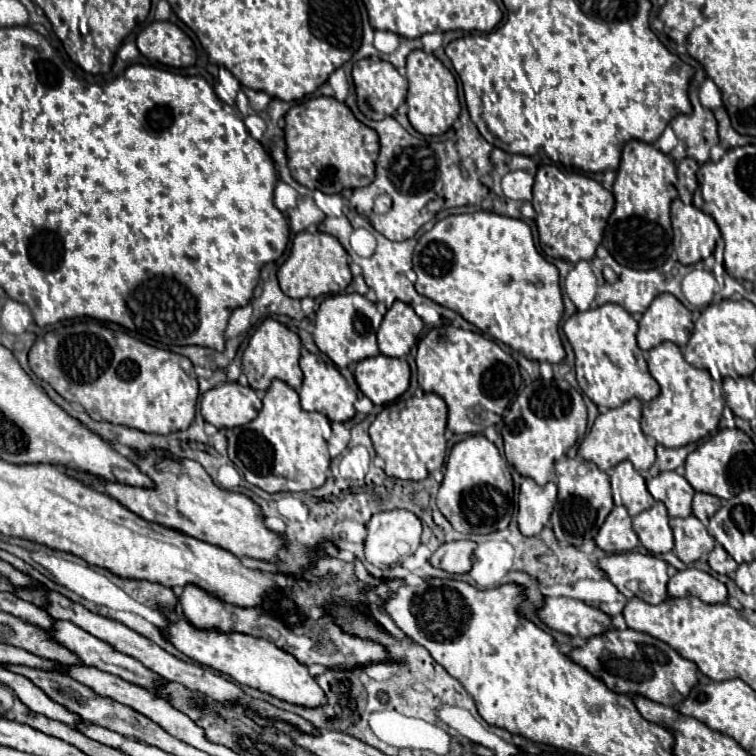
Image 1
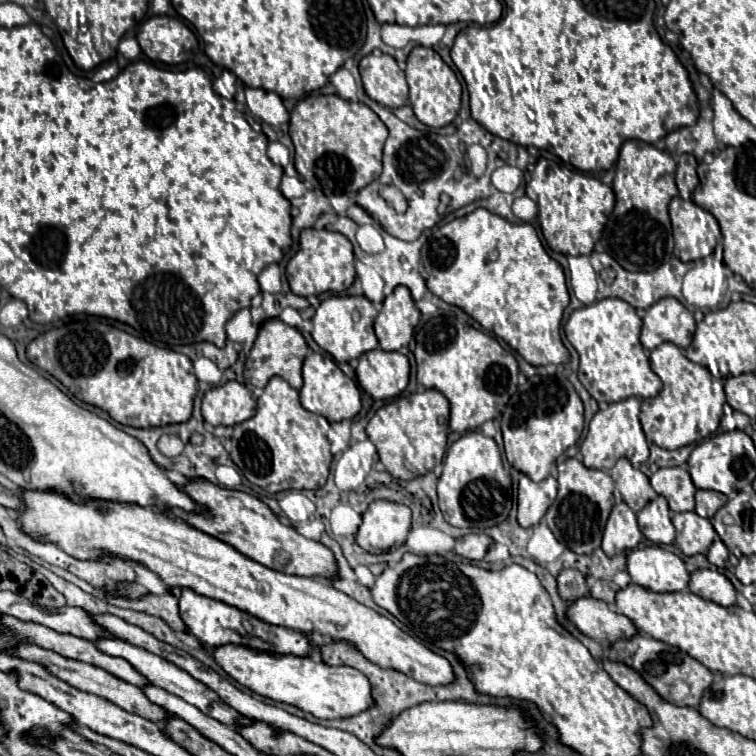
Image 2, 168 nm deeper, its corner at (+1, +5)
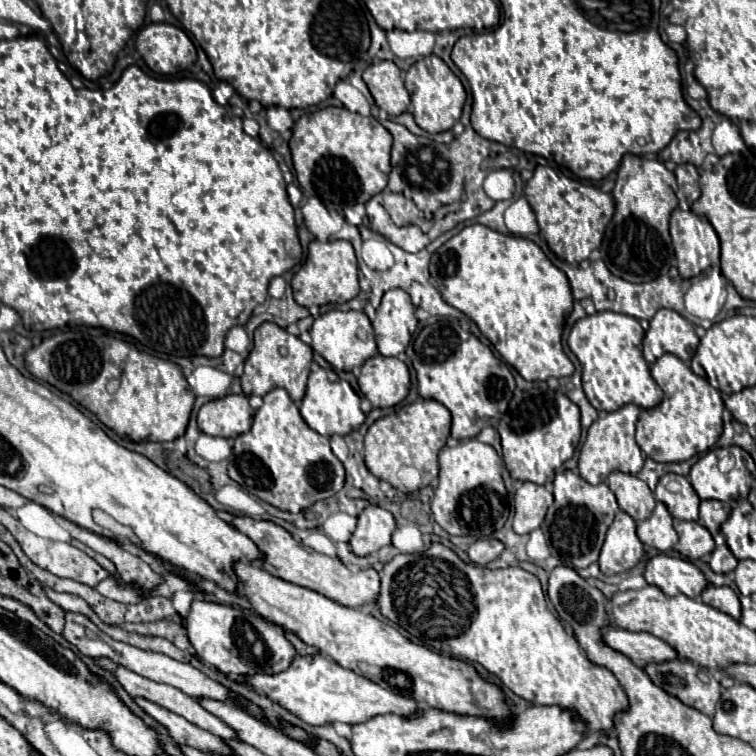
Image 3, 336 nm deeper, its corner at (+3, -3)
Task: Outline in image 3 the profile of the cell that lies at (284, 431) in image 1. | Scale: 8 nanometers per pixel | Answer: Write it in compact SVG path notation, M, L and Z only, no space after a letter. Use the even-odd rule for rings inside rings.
M274 388L264 396L264 404L256 410L250 432L236 438L234 454L228 462L228 476L248 494L292 514L332 498L344 486L344 466L332 454L328 438L314 432L302 420L298 406L284 388Z

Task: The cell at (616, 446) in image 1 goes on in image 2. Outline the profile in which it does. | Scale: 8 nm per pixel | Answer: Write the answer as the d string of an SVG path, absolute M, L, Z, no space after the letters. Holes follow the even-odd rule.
M634 396L608 404L604 410L598 410L590 420L586 438L580 444L584 464L588 468L610 470L618 458L628 458L634 468L640 468L640 464L648 460L650 450L648 450L648 440L642 432L638 416L640 416L640 398L634 398Z

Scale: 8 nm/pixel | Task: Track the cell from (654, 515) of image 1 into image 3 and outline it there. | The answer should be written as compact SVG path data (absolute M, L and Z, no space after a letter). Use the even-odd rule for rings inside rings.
M662 502L656 504L656 508L648 520L638 524L638 538L646 546L654 546L662 552L670 550L678 542L678 534L672 526L672 516Z

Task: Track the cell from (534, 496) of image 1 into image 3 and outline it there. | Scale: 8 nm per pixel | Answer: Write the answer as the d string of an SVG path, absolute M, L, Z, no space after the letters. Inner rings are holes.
M524 482L514 495L515 514L513 529L516 534L528 534L544 522L546 510L553 504L554 497L545 486Z

